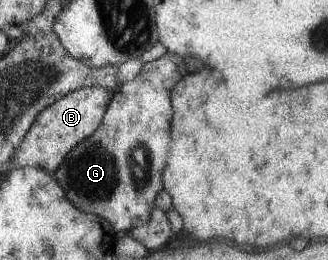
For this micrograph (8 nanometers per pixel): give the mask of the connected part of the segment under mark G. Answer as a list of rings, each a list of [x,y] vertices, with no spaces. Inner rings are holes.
[[[165,52],[161,57],[143,64],[141,71],[125,83],[117,86],[105,107],[97,129],[77,143],[55,169],[52,176],[64,191],[69,203],[81,211],[89,211],[113,227],[115,233],[127,233],[130,228],[143,225],[154,208],[153,201],[161,191],[161,169],[165,165],[169,147],[169,123],[172,109],[169,91],[188,71],[184,58]]]

